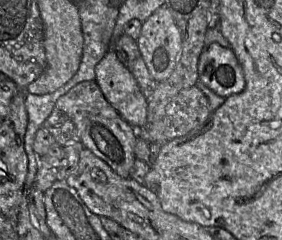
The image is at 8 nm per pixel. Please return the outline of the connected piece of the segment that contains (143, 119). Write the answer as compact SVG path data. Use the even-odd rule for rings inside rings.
M108 51L95 68L95 81L106 100L136 130L147 122L147 99L115 51Z

